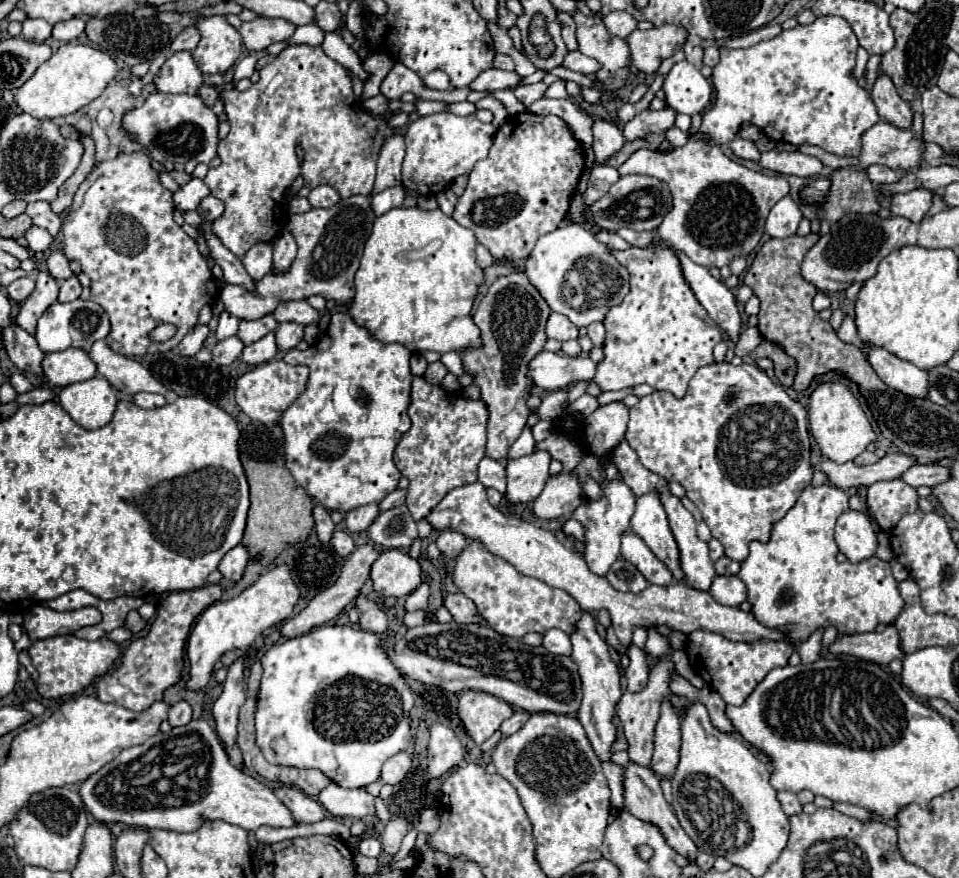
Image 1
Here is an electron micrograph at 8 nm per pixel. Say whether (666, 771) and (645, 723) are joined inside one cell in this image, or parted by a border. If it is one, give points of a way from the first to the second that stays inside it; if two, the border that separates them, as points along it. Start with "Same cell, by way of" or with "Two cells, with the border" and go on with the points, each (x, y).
Two cells, with the border (650, 767), (654, 751), (654, 732), (655, 727), (659, 722), (660, 708), (665, 701), (670, 700)

